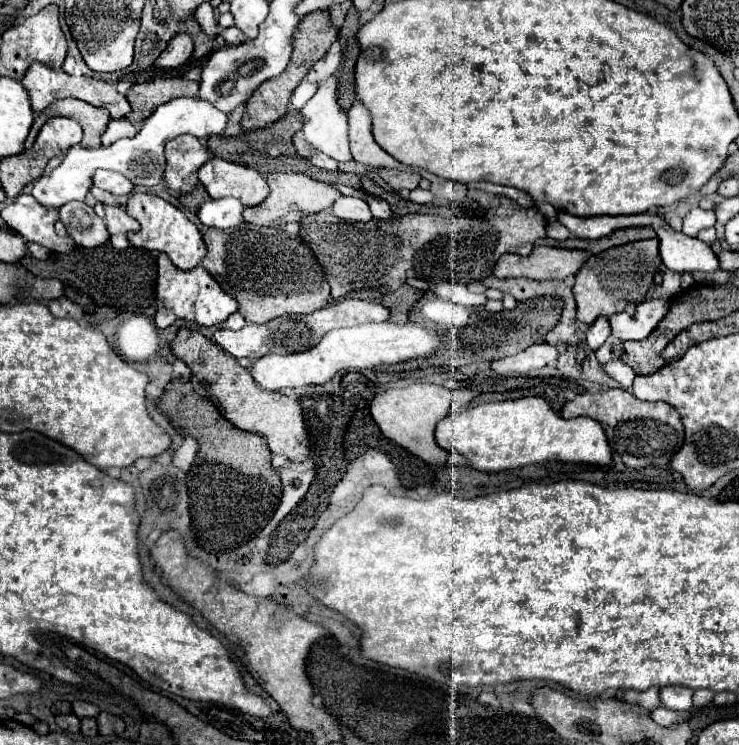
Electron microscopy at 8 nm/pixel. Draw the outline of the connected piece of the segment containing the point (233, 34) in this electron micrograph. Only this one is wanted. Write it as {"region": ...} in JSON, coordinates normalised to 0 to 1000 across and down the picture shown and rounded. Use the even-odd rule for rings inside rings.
{"region":[[[321,36],[302,39],[302,42],[299,42],[299,50],[302,50],[302,55],[304,55],[307,60],[326,60],[326,58],[332,58],[332,55],[334,55],[334,52],[332,52],[332,47],[329,47],[329,42],[326,42],[326,39],[321,39]]]}

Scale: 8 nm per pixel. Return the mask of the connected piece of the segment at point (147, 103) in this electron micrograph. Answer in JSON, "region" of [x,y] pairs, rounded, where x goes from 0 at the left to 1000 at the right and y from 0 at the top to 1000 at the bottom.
{"region":[[[215,103],[202,111],[185,111],[169,125],[180,146],[172,154],[172,160],[180,165],[194,162],[210,149],[212,141],[240,130],[264,130],[267,122],[269,122],[269,111],[256,109],[250,103]]]}

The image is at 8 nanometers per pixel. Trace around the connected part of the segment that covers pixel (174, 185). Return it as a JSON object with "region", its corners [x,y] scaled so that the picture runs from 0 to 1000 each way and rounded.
{"region":[[[242,181],[223,197],[223,246],[229,254],[242,259],[261,256],[264,248],[269,248],[267,230],[272,221],[277,221],[288,208],[283,200],[261,181]]]}

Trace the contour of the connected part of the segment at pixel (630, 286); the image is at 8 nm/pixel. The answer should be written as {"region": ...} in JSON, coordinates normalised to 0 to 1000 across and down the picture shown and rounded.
{"region":[[[889,321],[857,323],[838,332],[827,332],[811,342],[800,342],[800,348],[778,369],[775,399],[781,407],[781,428],[786,434],[800,436],[813,423],[827,426],[832,420],[846,417],[846,412],[854,407],[867,407],[876,391],[881,388],[884,372],[892,364],[892,358],[894,345]]]}

